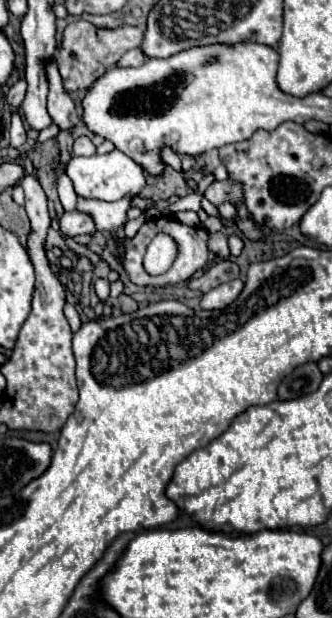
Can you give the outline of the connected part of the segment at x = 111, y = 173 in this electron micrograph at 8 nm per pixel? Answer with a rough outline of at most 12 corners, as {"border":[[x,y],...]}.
{"border":[[121,151],[71,157],[75,193],[119,201],[145,187],[145,171]]}

